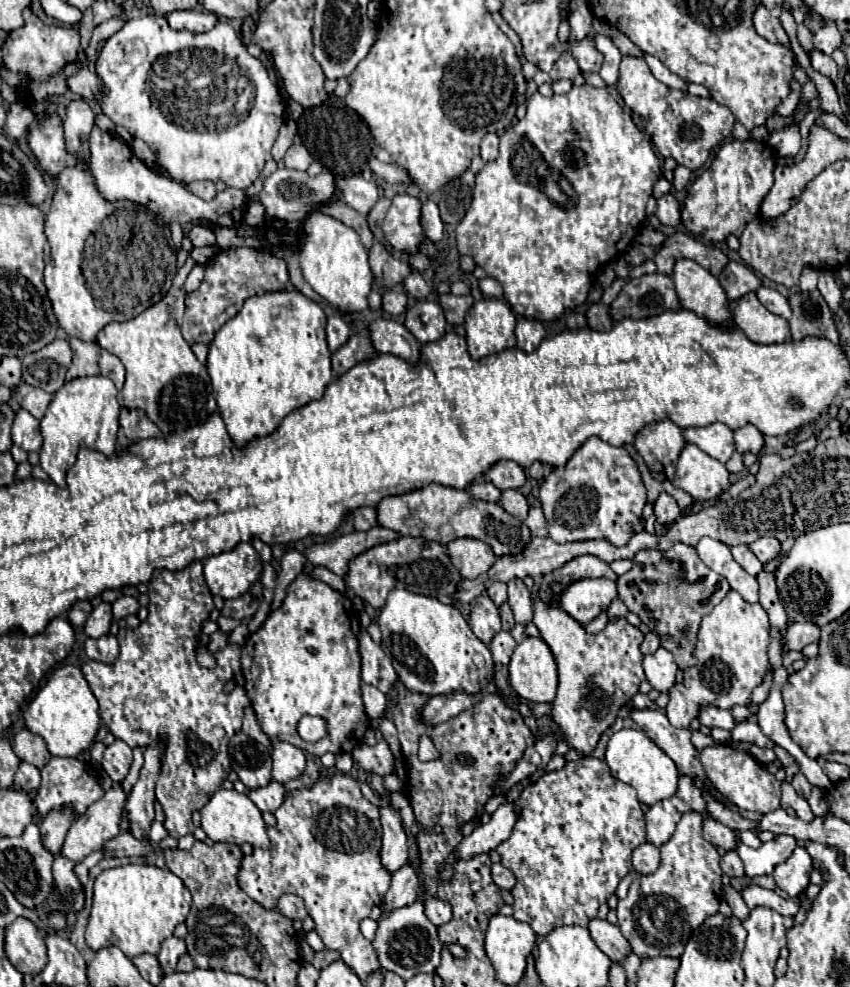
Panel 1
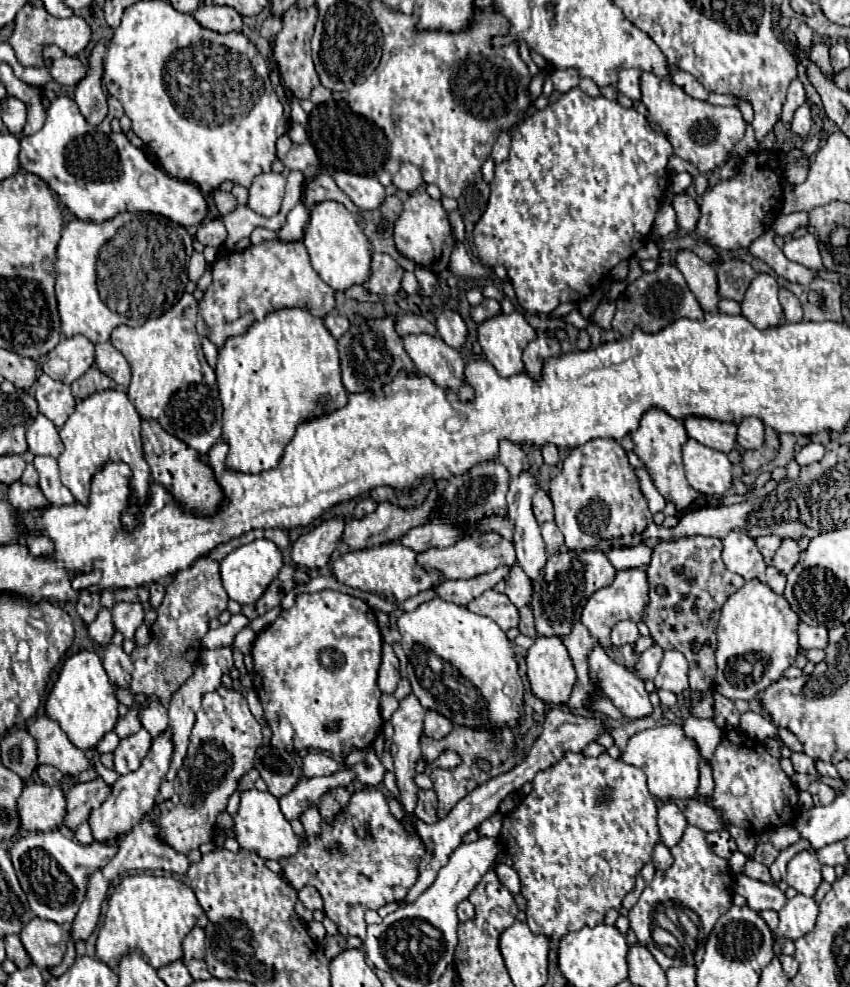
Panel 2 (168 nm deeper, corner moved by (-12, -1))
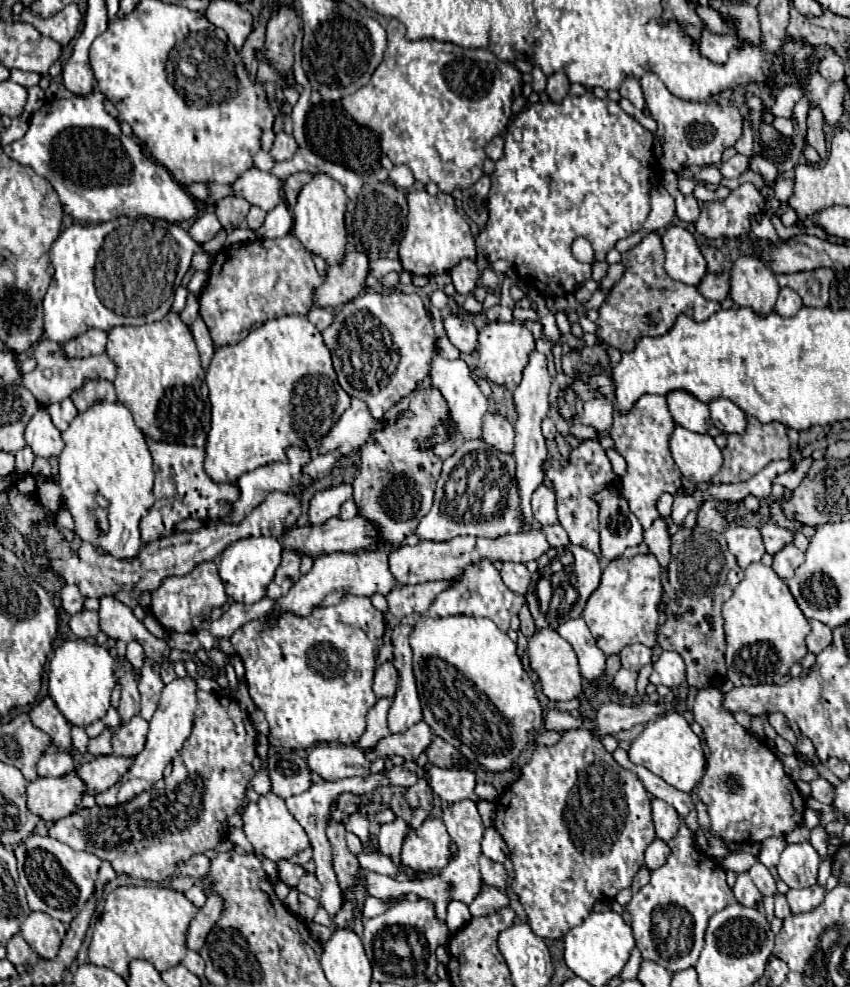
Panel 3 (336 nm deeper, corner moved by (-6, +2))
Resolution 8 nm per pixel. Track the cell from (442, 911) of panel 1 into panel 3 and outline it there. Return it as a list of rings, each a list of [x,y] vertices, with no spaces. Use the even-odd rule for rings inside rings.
[[[485,887],[481,897],[477,897],[469,905],[469,911],[473,917],[481,917],[481,915],[491,915],[503,907],[509,907],[509,897],[505,895],[505,891],[495,887]]]

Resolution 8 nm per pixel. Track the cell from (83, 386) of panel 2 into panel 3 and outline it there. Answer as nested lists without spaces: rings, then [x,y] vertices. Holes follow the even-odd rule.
[[[87,381],[85,387],[83,387],[83,391],[81,391],[81,395],[83,395],[85,403],[87,403],[87,405],[77,405],[77,409],[79,409],[81,413],[83,413],[85,409],[89,409],[89,407],[91,407],[93,403],[97,403],[97,401],[109,401],[109,403],[117,401],[117,397],[115,397],[115,387],[113,387],[111,381]]]

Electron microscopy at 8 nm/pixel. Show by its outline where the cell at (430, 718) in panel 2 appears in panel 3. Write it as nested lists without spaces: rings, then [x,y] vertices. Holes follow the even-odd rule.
[[[421,721],[409,727],[405,733],[393,733],[393,735],[379,739],[375,747],[363,749],[363,753],[369,761],[375,761],[377,757],[393,757],[393,755],[401,755],[407,761],[415,761],[419,753],[429,747],[431,739],[433,739],[433,733],[429,725]]]

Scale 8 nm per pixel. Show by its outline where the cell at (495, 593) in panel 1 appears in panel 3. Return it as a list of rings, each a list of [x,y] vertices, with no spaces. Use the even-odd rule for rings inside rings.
[[[507,561],[501,567],[501,577],[503,577],[503,581],[505,581],[505,585],[509,589],[525,595],[527,587],[529,587],[529,577],[531,575],[529,575],[529,571],[527,571],[527,567],[523,563],[511,563],[511,561]]]

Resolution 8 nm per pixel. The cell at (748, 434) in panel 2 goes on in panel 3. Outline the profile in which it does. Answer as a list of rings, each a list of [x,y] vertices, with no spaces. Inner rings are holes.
[[[725,397],[713,399],[707,403],[711,421],[721,433],[743,433],[745,431],[745,413]]]

